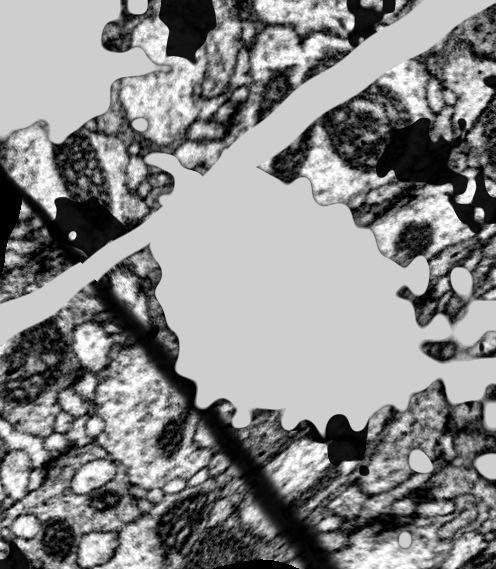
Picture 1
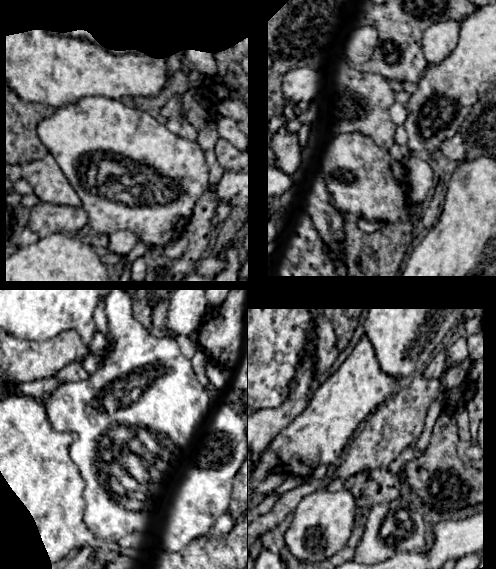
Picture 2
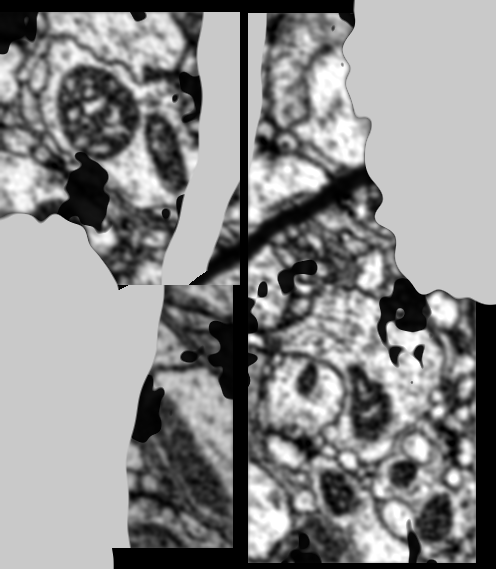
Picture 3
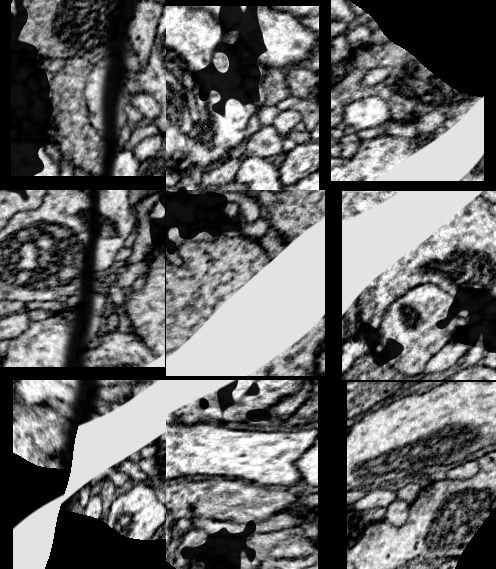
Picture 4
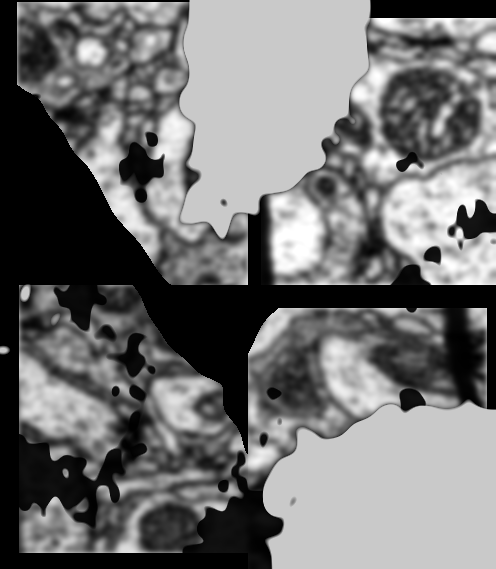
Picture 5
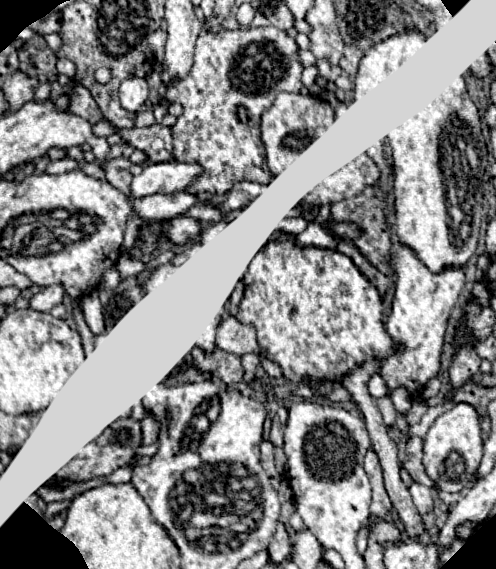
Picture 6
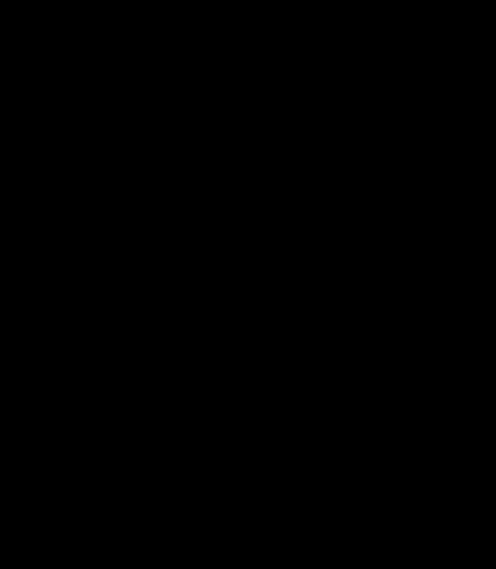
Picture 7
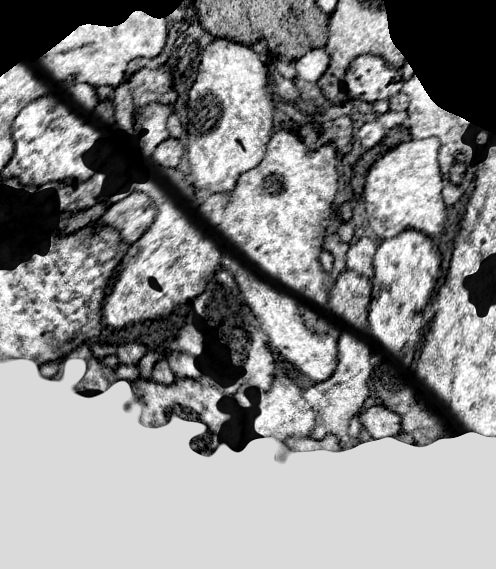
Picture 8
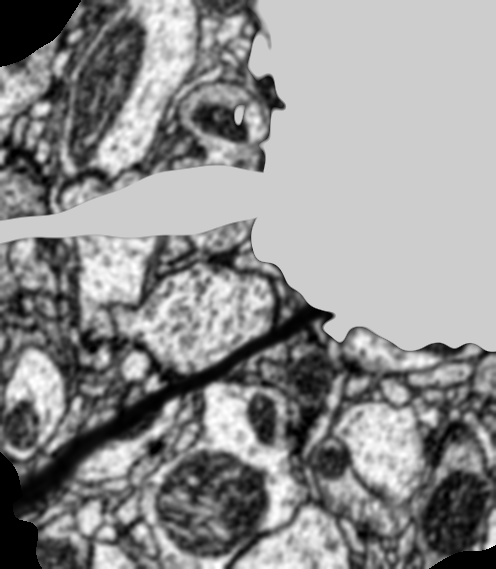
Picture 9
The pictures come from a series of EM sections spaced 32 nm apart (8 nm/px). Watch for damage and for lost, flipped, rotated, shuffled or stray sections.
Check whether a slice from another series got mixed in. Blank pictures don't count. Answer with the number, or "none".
8

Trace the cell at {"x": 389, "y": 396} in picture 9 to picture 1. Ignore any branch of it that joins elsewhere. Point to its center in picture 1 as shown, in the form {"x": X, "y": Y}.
{"x": 136, "y": 170}

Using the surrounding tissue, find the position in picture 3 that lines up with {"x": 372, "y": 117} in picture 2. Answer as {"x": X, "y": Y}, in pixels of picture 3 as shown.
{"x": 353, "y": 430}

